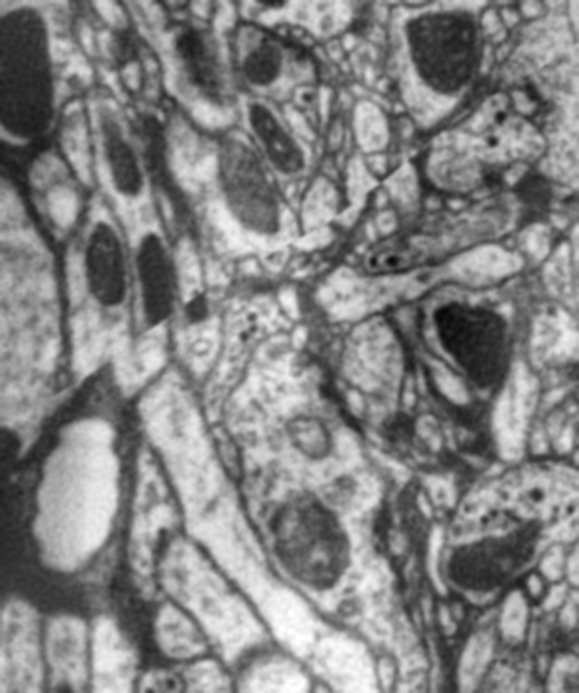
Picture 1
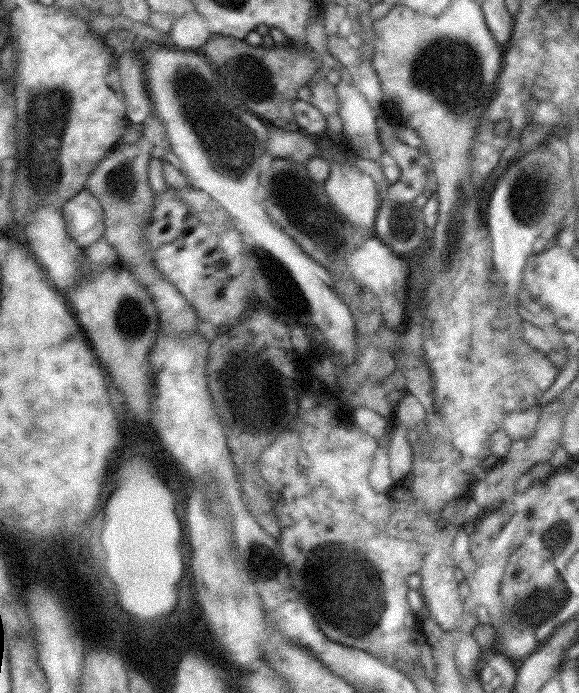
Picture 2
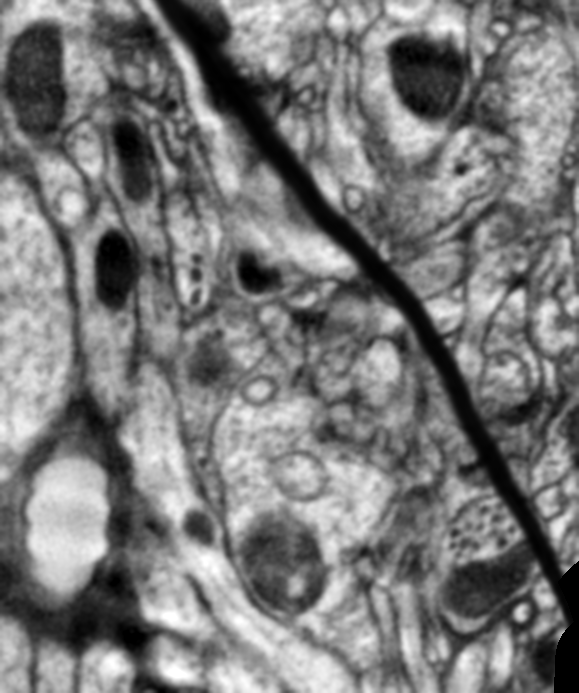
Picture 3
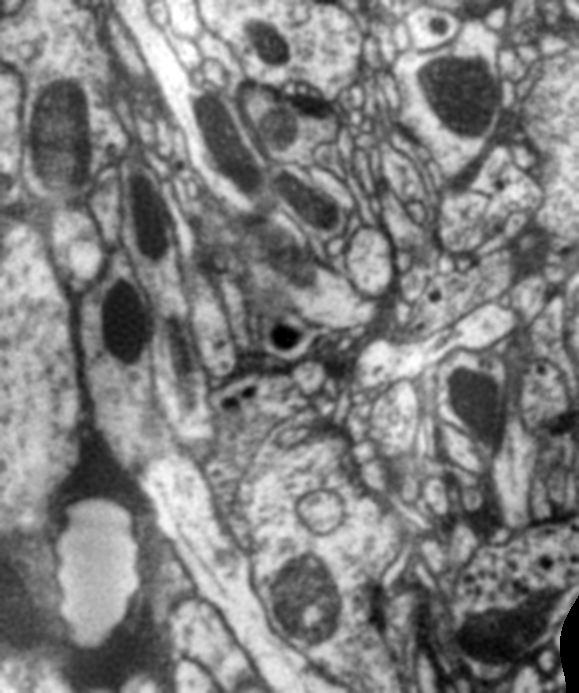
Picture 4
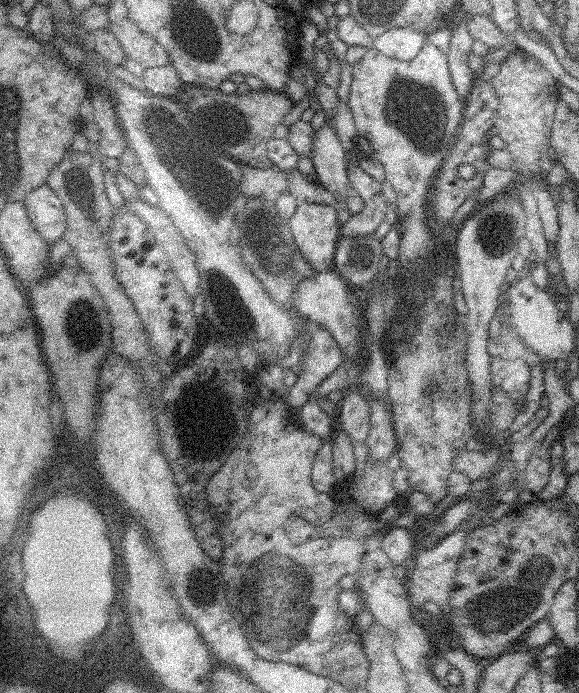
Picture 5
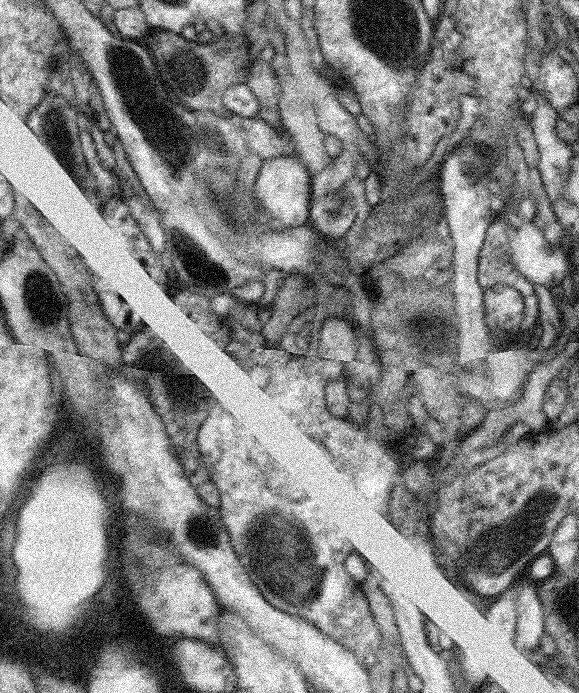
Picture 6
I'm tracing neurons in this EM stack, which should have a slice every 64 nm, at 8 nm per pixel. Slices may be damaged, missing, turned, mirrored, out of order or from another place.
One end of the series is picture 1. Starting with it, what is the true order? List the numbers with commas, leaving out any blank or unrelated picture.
1, 4, 3, 6, 5, 2

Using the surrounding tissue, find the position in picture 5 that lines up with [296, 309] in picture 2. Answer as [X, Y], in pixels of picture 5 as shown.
[243, 327]

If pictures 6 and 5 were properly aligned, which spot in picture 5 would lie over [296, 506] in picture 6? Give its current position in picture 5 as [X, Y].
[296, 551]

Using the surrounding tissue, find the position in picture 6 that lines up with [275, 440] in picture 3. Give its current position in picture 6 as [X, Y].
[256, 448]

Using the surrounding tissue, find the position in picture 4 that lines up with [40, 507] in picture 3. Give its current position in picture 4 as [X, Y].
[69, 547]

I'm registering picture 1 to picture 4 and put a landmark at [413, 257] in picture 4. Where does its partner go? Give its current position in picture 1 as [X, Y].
[396, 190]

